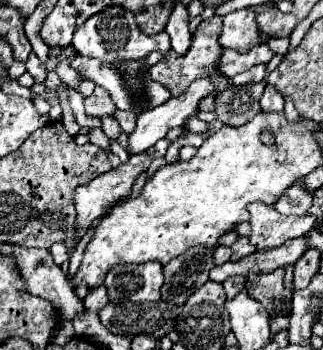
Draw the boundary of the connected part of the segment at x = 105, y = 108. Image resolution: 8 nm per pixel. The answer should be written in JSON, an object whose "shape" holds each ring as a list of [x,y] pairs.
{"shape":[[[96,86],[92,96],[84,98],[84,106],[88,116],[98,116],[98,118],[102,118],[104,114],[112,114],[116,110],[114,102],[108,98],[108,92],[102,90],[100,86]]]}

